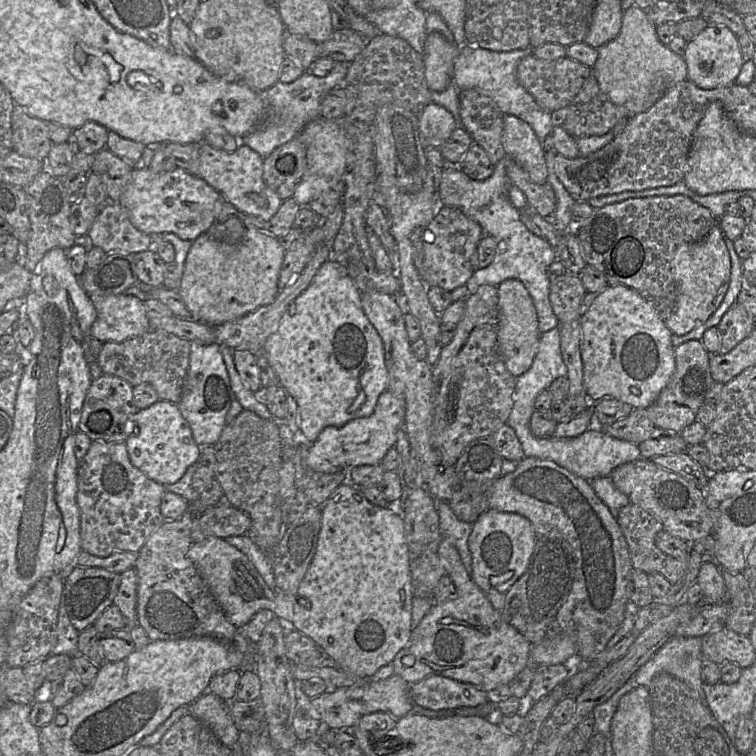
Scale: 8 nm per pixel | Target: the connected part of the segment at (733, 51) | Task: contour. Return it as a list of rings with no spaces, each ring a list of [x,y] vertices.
[[[710,24],[686,45],[687,79],[702,89],[735,83],[744,64],[737,35],[723,24]]]

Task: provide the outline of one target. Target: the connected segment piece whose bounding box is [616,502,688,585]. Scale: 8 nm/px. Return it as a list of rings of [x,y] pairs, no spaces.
[[[630,502],[617,514],[616,520],[625,536],[634,569],[646,574],[660,573],[672,585],[680,582],[688,568],[688,560],[679,560],[662,552],[656,545],[657,535],[663,531],[662,523],[652,514]]]

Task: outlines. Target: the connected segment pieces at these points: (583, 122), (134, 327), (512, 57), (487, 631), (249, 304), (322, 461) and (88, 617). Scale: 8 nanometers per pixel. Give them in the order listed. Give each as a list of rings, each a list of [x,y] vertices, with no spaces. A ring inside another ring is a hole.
[[[592,73],[569,104],[569,113],[562,127],[575,139],[587,136],[601,136],[612,130],[621,118],[631,118],[636,114],[648,110],[654,103],[647,101],[631,100],[624,105],[614,104],[601,91],[598,81]]]
[[[127,294],[89,295],[89,298],[97,313],[96,320],[90,329],[90,335],[98,341],[103,343],[122,342],[150,331],[145,307],[139,298]]]
[[[464,44],[459,48],[459,53],[454,62],[453,82],[460,91],[475,89],[490,97],[504,115],[514,115],[528,123],[543,146],[546,136],[552,132],[553,128],[551,113],[542,109],[517,80],[519,62],[532,52],[533,48],[530,46],[524,49],[497,52]]]
[[[442,537],[438,554],[447,574],[456,585],[457,597],[442,603],[435,602],[419,625],[412,630],[408,645],[396,654],[392,662],[396,675],[401,676],[409,684],[414,684],[432,674],[439,674],[460,682],[474,684],[490,693],[500,685],[509,684],[528,665],[529,660],[530,663],[538,666],[546,666],[564,664],[572,656],[577,656],[575,637],[570,637],[565,633],[552,639],[545,638],[539,644],[530,644],[514,626],[504,619],[502,612],[494,608],[487,594],[473,581],[457,548],[449,538]],[[406,655],[415,657],[415,662],[410,667],[402,662]]]
[[[256,227],[246,228],[244,236],[236,243],[221,242],[208,234],[201,234],[188,251],[177,292],[193,320],[210,326],[237,320],[275,300],[279,294],[278,278],[285,252],[278,238]]]
[[[388,389],[378,398],[374,412],[368,417],[350,420],[341,427],[325,427],[307,450],[306,463],[314,471],[336,473],[361,465],[380,464],[397,442],[397,431],[404,428],[405,400]]]
[[[73,567],[64,580],[63,598],[69,620],[79,633],[93,626],[100,615],[113,604],[119,585],[120,574],[99,567]]]

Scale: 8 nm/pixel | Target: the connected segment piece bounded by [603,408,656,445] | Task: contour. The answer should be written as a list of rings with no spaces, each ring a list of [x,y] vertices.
[[[637,408],[627,417],[604,427],[603,430],[614,438],[638,445],[647,440],[655,428],[648,416],[648,411],[646,409]]]

